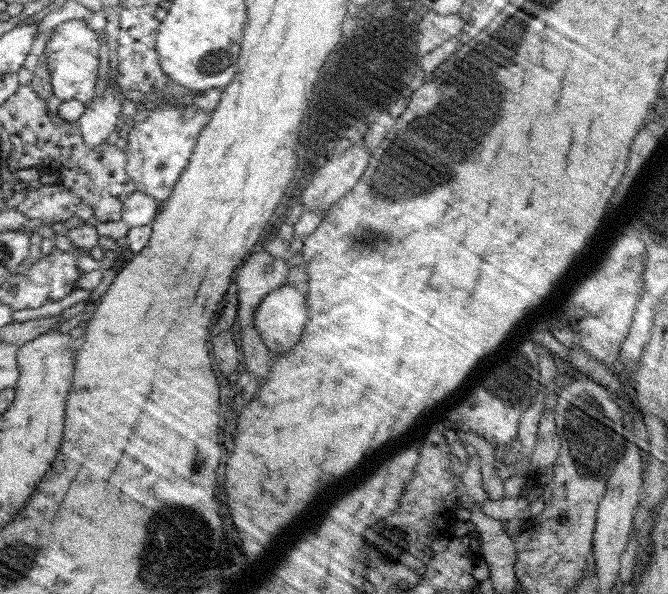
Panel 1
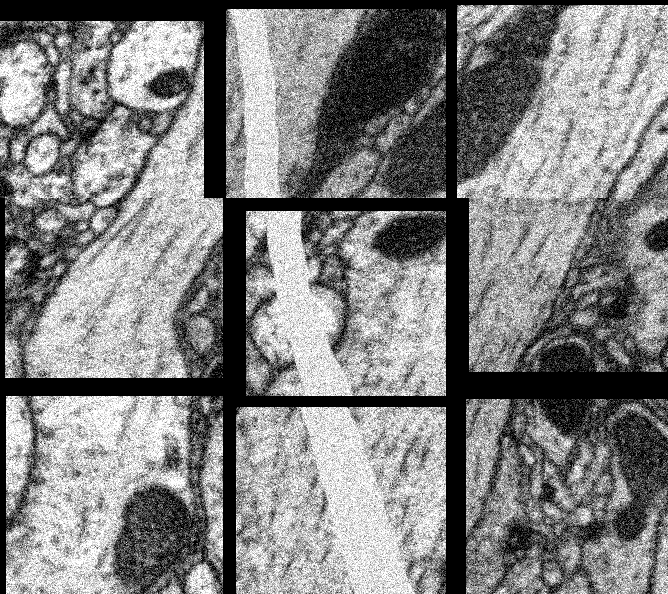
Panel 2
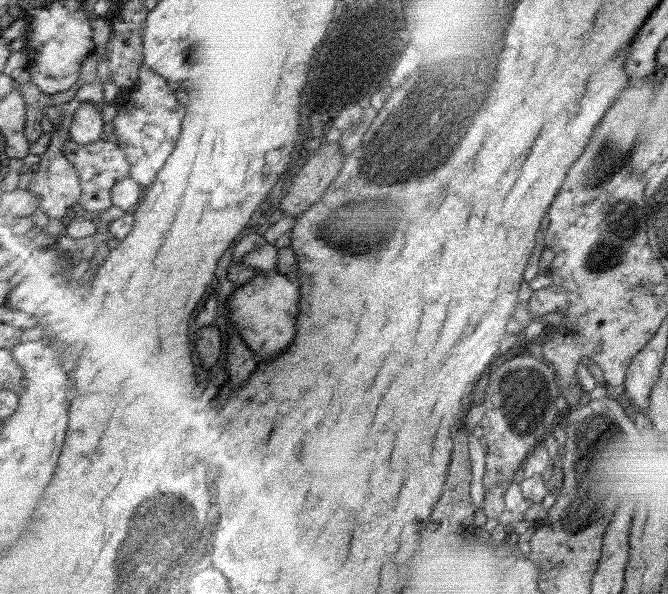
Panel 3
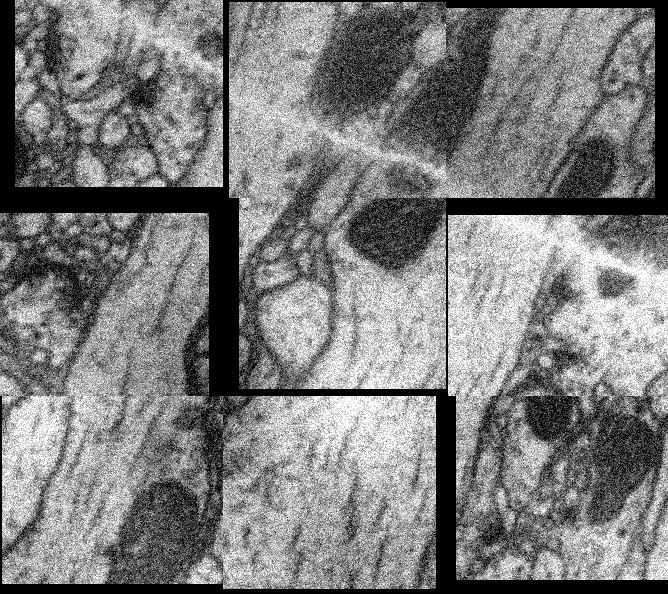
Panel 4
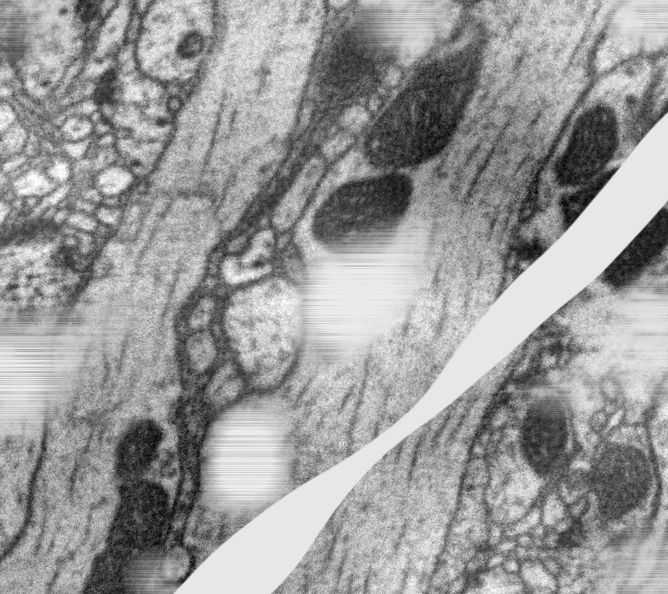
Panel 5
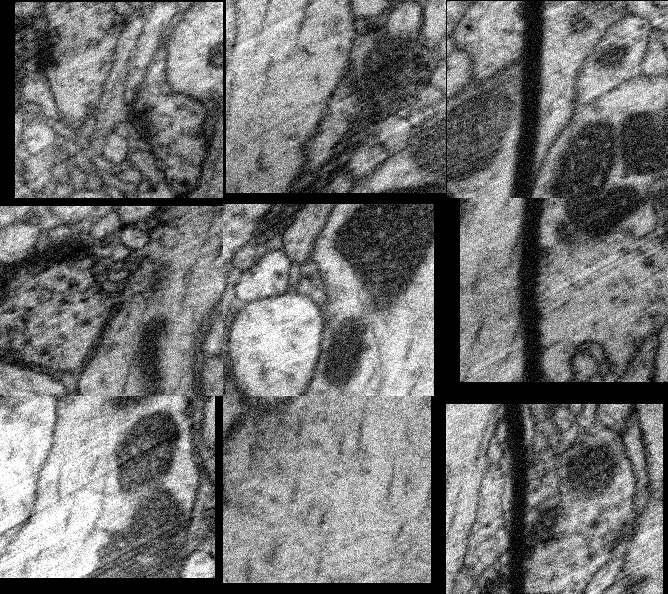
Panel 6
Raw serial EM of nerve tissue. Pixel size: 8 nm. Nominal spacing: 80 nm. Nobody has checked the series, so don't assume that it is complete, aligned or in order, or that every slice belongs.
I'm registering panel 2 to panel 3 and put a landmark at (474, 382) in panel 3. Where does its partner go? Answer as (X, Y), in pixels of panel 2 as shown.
(522, 359)

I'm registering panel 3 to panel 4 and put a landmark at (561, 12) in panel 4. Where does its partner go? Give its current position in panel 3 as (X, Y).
(576, 1)

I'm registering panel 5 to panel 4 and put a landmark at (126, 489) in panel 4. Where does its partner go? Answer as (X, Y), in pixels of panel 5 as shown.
(107, 484)

